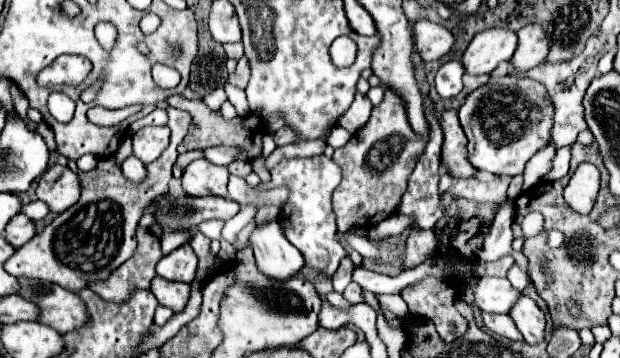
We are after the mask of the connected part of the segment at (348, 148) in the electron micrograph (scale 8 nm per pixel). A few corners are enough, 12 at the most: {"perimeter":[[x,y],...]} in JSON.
{"perimeter":[[391,88],[333,154],[341,234],[397,212],[425,142]]}

